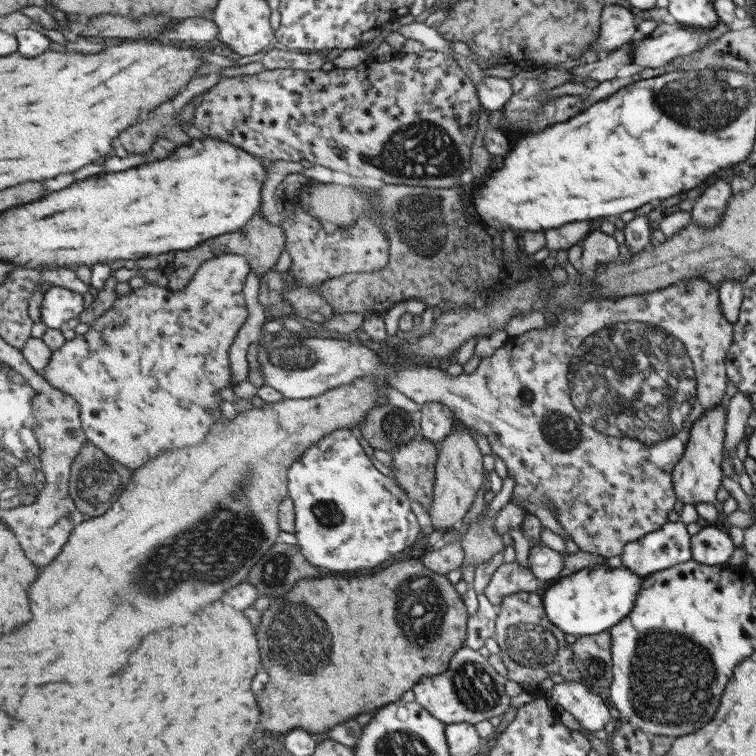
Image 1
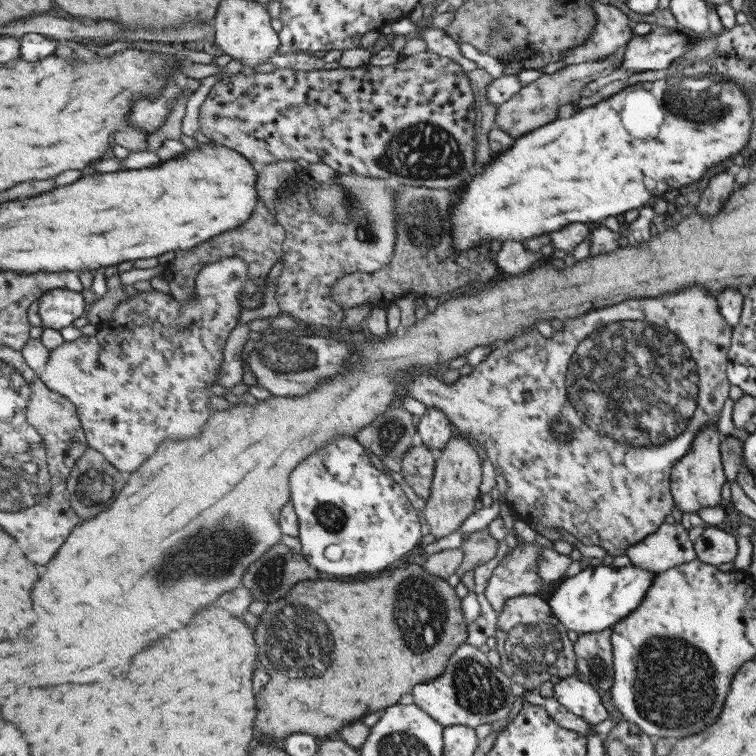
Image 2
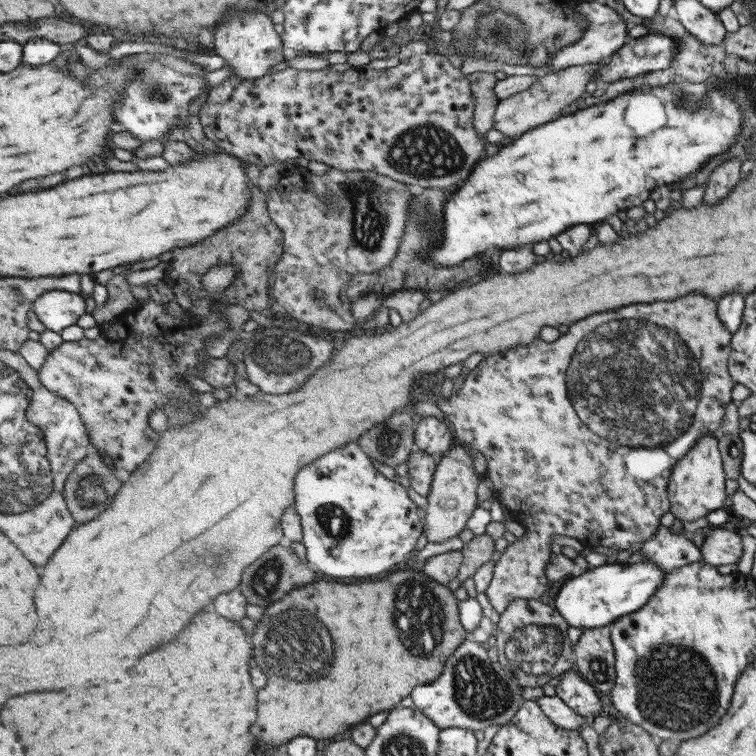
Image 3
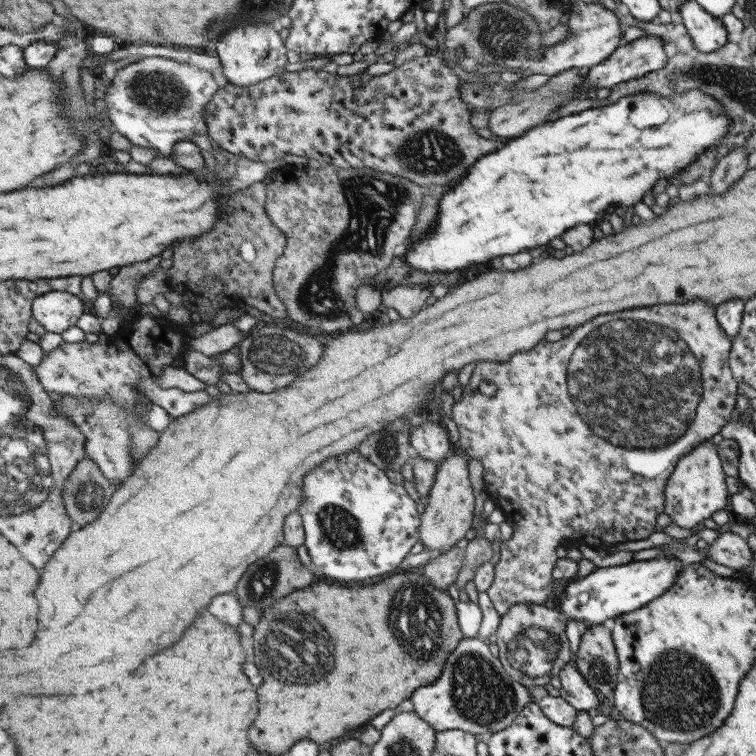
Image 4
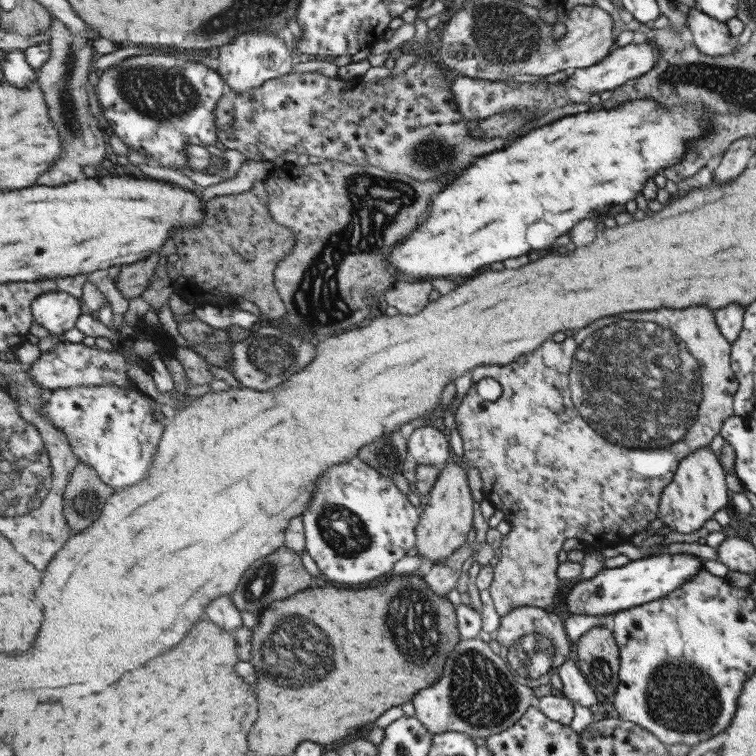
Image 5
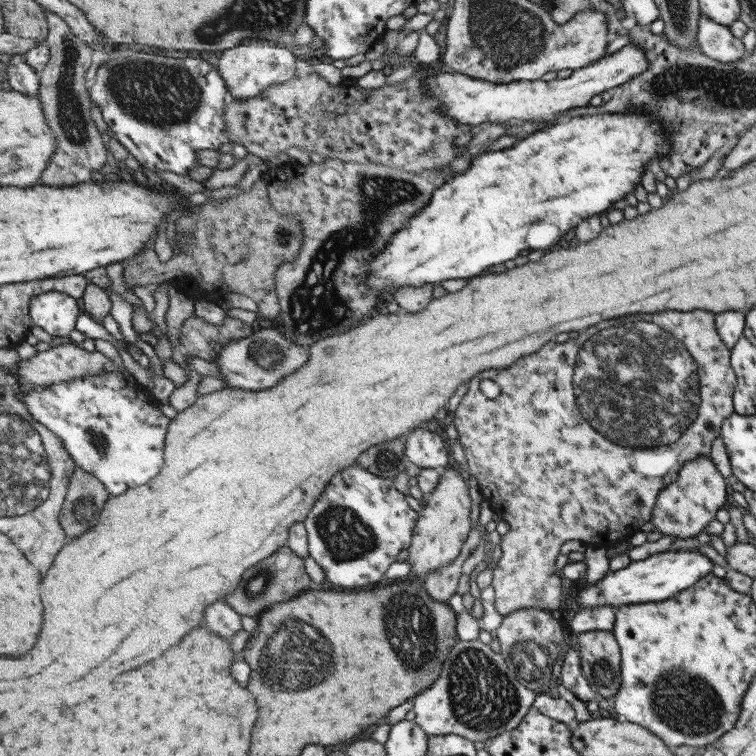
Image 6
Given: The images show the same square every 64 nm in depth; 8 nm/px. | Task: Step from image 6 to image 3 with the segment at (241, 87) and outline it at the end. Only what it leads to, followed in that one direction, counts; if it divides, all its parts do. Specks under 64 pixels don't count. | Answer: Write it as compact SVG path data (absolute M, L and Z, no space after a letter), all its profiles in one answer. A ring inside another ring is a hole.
M245 14L243 18L231 16L227 22L223 22L223 26L217 28L215 36L215 52L225 60L225 66L231 68L229 78L239 78L241 82L261 82L275 66L287 62L283 48L283 36L275 30L273 18L265 14Z

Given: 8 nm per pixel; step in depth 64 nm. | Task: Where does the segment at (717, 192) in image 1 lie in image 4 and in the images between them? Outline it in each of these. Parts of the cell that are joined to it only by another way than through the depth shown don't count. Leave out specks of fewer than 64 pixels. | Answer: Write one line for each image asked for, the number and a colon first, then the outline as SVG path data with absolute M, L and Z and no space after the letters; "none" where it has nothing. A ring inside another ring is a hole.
2: M721 170L719 174L715 174L709 182L707 188L701 192L699 204L697 204L697 212L705 212L705 214L713 214L719 210L719 206L725 202L725 196L729 196L729 192L733 190L735 184L735 174L733 170Z
3: M731 158L731 160L723 160L721 166L717 166L711 174L709 174L709 182L705 186L705 196L703 200L713 204L719 200L719 196L725 196L741 178L741 164L743 160L739 158Z
4: M735 146L729 150L729 154L719 158L719 162L707 174L711 192L717 194L717 192L727 190L733 184L733 180L737 180L747 170L749 154L751 154L751 150L747 146Z

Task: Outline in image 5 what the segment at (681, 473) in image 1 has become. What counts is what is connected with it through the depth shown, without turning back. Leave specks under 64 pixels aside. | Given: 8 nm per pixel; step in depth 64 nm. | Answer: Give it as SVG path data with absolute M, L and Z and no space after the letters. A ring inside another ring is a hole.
M703 448L679 462L673 480L661 490L655 520L661 522L661 528L667 528L673 534L693 534L695 530L701 530L709 520L713 520L715 512L725 510L725 506L725 470L721 462L715 460L711 450Z

